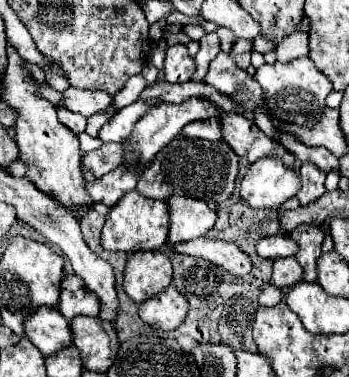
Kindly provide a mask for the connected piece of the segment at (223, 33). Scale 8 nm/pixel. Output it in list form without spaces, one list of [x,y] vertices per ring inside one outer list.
[[[217,28],[217,34],[219,34],[219,38],[221,38],[221,50],[223,52],[227,52],[227,54],[231,54],[231,50],[233,50],[233,44],[235,44],[235,34],[229,30],[229,28]]]

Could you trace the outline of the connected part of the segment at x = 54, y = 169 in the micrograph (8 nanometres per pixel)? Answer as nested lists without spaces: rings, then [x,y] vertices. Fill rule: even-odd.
[[[9,46],[9,64],[5,70],[5,92],[3,92],[3,100],[15,108],[19,112],[17,118],[17,144],[21,148],[21,160],[25,160],[27,164],[27,178],[35,184],[37,190],[45,192],[47,196],[51,196],[55,202],[59,202],[65,208],[81,208],[81,206],[93,206],[93,200],[89,196],[89,192],[85,190],[85,178],[83,178],[83,170],[81,170],[81,150],[79,150],[79,140],[73,132],[69,132],[69,128],[65,128],[59,120],[57,120],[57,110],[51,102],[47,102],[45,98],[39,98],[37,92],[37,84],[33,84],[31,74],[27,70],[21,68],[23,58],[17,54],[17,50],[13,46]]]

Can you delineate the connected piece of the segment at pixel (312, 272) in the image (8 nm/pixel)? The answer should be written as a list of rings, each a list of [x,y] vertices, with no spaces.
[[[303,224],[301,228],[295,228],[291,232],[291,238],[299,244],[297,260],[305,272],[303,282],[315,282],[317,280],[317,258],[321,256],[321,242],[325,238],[323,230],[319,226]]]

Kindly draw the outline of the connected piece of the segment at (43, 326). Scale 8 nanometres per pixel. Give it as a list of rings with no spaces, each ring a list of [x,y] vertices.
[[[41,306],[25,320],[25,336],[39,348],[43,356],[55,354],[65,346],[71,346],[69,322],[57,312],[55,306]]]

